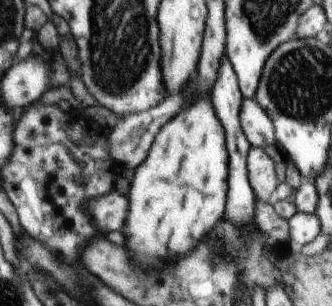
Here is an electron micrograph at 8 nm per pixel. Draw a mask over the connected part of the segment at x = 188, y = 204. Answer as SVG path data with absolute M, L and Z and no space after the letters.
M193 91L191 103L161 127L145 161L133 173L131 211L123 231L137 263L159 267L165 255L169 259L185 255L224 218L228 163L225 130L215 115L211 96Z

